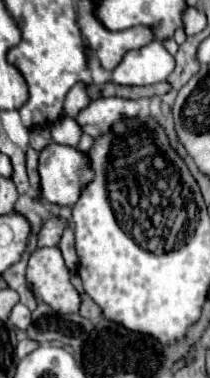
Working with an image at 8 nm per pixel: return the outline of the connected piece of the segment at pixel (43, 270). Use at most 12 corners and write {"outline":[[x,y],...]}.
{"outline":[[57,247],[31,253],[27,281],[39,303],[77,313],[79,295]]}

